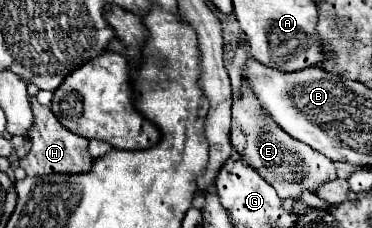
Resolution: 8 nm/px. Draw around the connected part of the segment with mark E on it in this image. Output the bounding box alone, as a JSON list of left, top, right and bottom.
[231,84,337,198]

